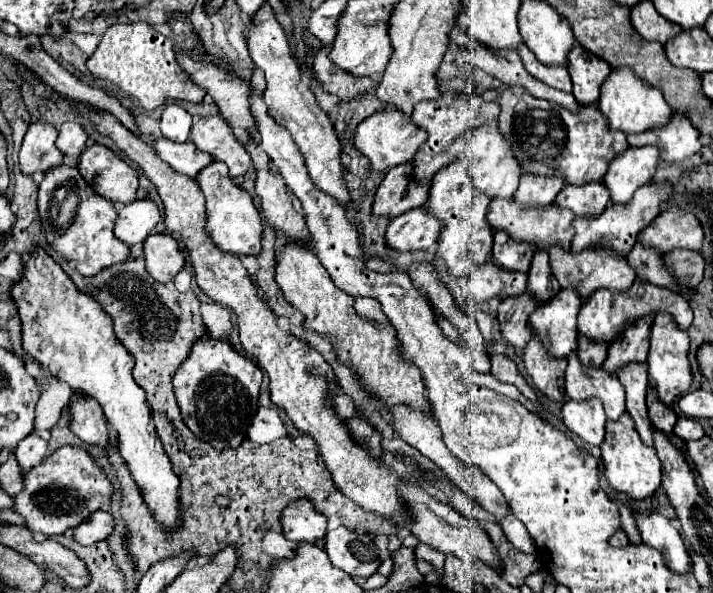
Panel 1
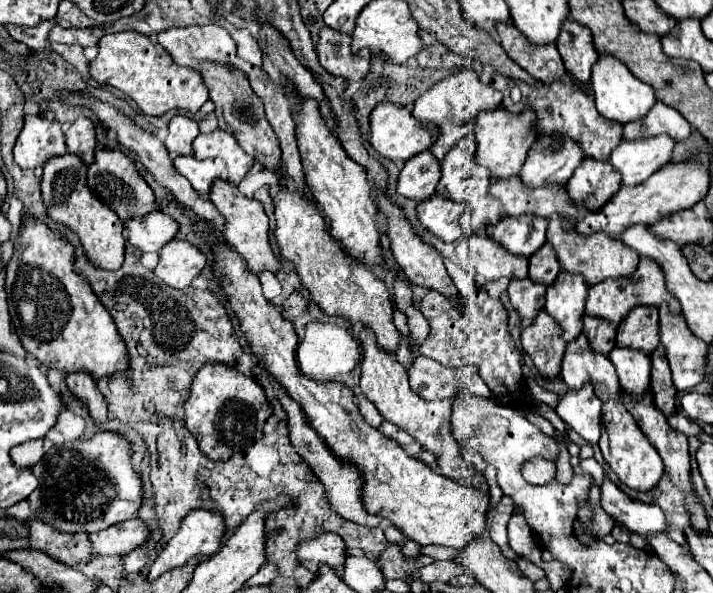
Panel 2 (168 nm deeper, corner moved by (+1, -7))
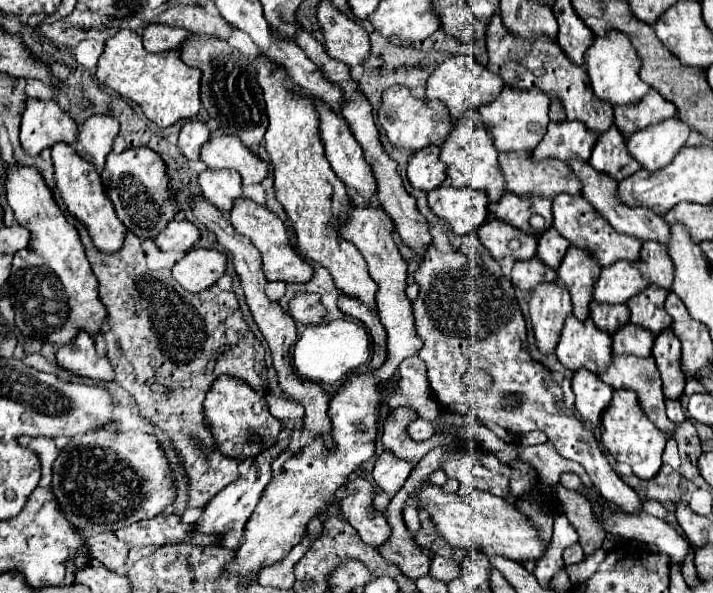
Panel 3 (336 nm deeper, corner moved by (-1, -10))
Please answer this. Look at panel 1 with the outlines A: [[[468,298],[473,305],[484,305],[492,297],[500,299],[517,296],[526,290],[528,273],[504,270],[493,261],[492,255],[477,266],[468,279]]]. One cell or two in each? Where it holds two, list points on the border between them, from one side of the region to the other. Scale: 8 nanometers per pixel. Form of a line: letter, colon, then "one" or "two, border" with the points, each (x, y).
A: one

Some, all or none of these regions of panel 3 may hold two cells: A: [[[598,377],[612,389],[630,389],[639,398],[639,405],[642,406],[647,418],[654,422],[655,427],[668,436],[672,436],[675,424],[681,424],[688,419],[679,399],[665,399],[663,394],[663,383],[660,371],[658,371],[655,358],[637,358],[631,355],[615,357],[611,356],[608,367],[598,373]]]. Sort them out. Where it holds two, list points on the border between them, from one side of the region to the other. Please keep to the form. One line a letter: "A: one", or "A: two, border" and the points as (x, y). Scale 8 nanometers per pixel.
A: two, border (665, 399), (665, 413), (675, 423)

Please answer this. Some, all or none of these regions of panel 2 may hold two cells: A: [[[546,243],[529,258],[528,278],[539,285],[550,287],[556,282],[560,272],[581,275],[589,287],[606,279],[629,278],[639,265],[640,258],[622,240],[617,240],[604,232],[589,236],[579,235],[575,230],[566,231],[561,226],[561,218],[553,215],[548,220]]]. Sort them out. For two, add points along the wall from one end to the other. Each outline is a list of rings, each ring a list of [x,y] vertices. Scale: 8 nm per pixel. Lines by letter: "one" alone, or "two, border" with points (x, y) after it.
A: two, border (547, 241), (553, 250), (561, 271)

